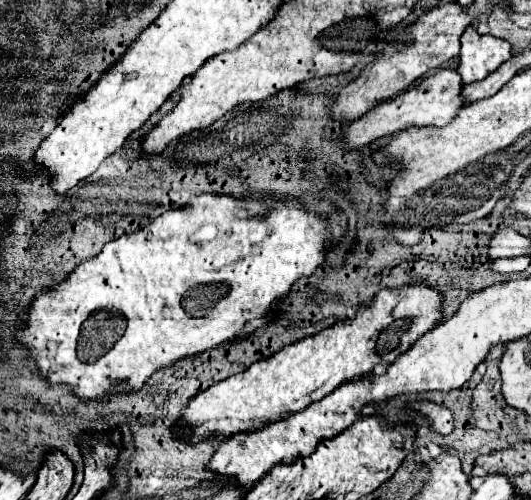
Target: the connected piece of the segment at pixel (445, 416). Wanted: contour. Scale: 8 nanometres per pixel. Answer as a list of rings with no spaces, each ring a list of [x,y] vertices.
[[[429,401],[423,403],[411,403],[411,409],[427,415],[433,421],[433,429],[441,435],[447,435],[453,431],[453,415],[449,409],[445,409],[443,405],[435,405]]]

